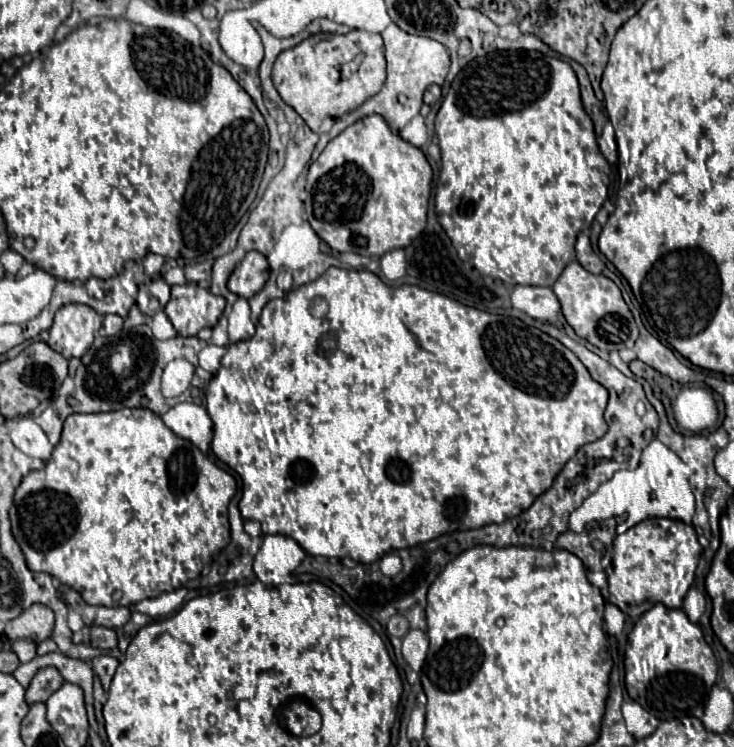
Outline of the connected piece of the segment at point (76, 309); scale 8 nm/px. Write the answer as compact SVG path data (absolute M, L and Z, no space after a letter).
M69 303L61 307L49 329L47 345L65 359L83 357L91 347L95 333L103 325L103 315L87 305Z

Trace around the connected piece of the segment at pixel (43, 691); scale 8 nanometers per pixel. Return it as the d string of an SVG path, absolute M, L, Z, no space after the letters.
M41 667L35 673L35 677L31 679L31 685L27 687L25 701L29 705L37 703L37 701L47 701L47 697L53 691L57 691L57 687L61 687L61 683L63 683L63 677L55 667Z

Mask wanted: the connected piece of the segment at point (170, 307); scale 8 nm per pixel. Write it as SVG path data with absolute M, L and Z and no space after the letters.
M197 283L173 285L171 301L165 305L169 321L183 337L193 337L203 327L215 327L223 309L225 299L199 287Z

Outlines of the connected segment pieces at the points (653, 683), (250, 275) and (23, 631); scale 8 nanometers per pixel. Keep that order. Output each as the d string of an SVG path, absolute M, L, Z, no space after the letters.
M661 603L651 607L641 619L635 623L629 633L629 641L625 647L625 689L631 699L635 699L645 711L655 715L657 719L681 719L681 717L701 717L703 703L709 697L711 687L717 677L717 661L703 639L703 631L697 623L691 623L683 609L669 609Z
M249 251L233 269L227 287L239 297L251 299L269 279L269 263L259 251Z
M33 603L19 617L7 623L5 637L7 639L29 637L35 643L41 643L51 635L51 631L53 631L53 611L47 605Z

